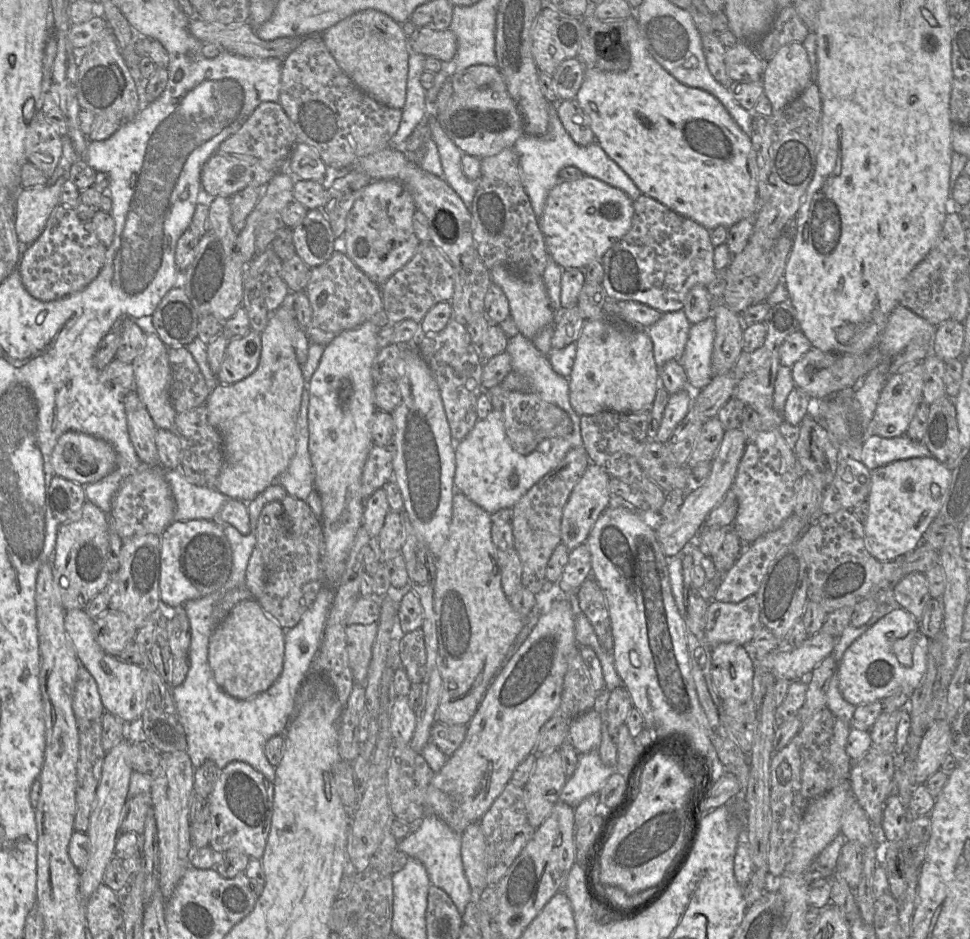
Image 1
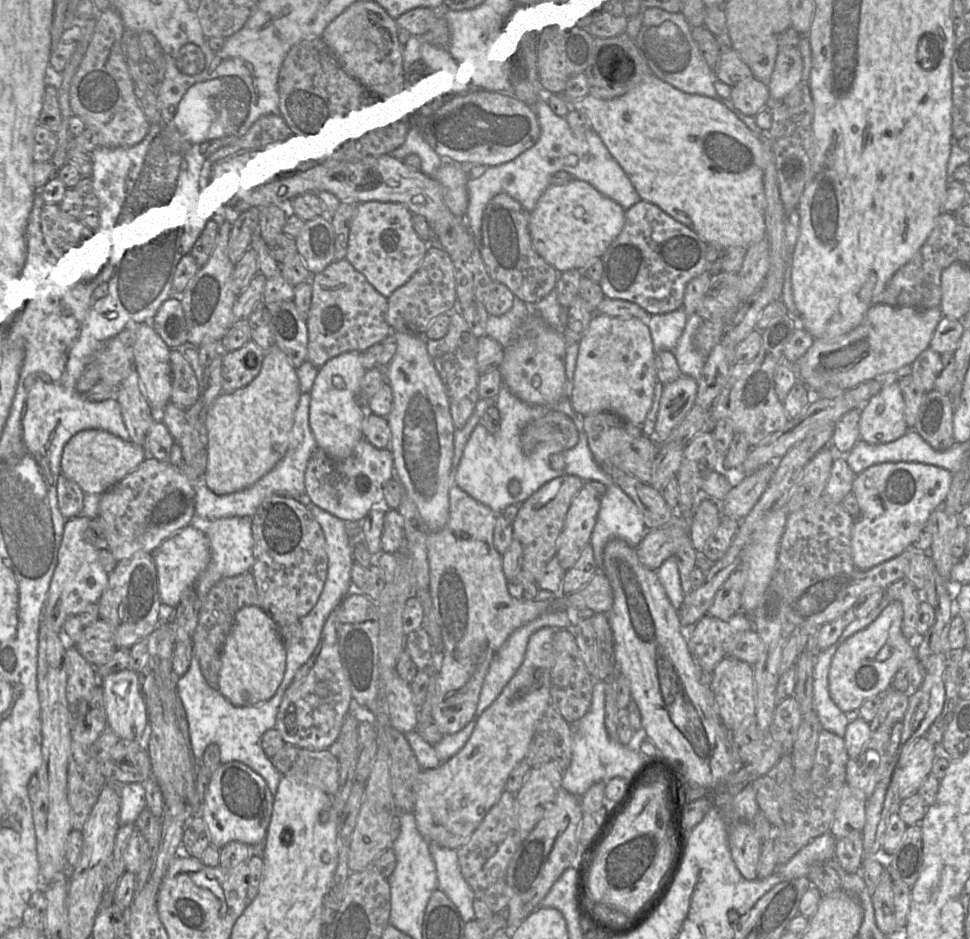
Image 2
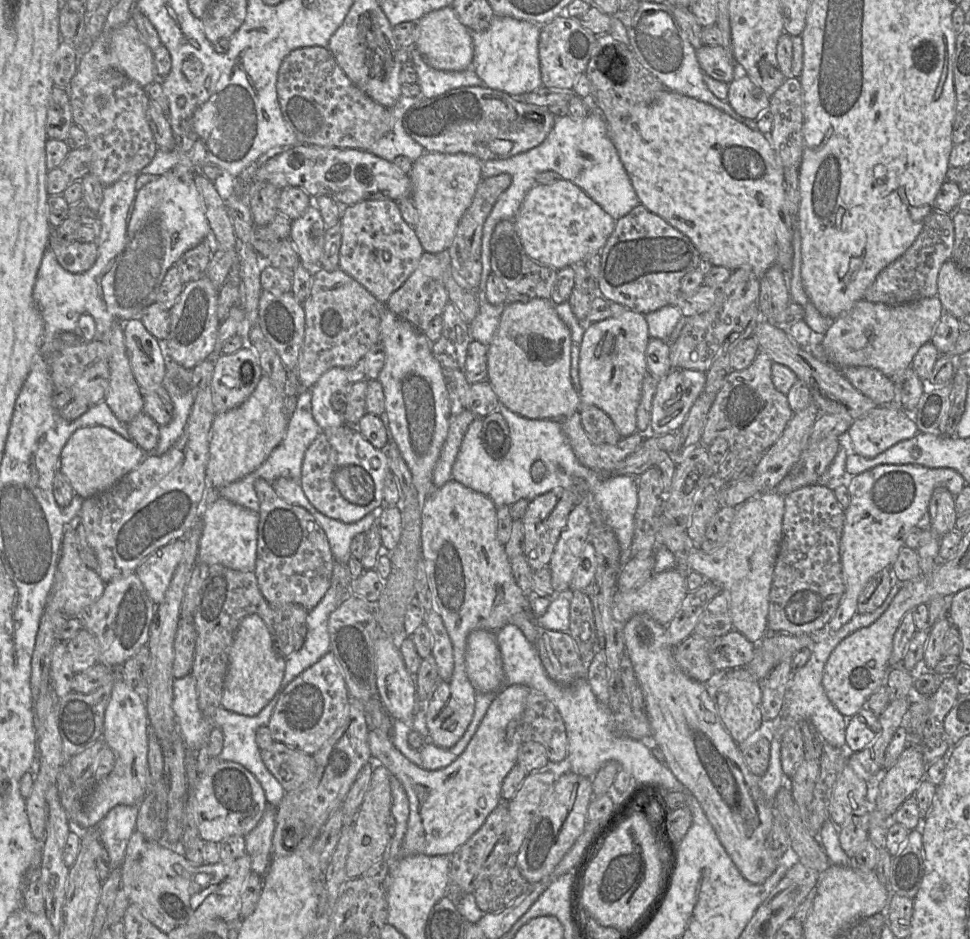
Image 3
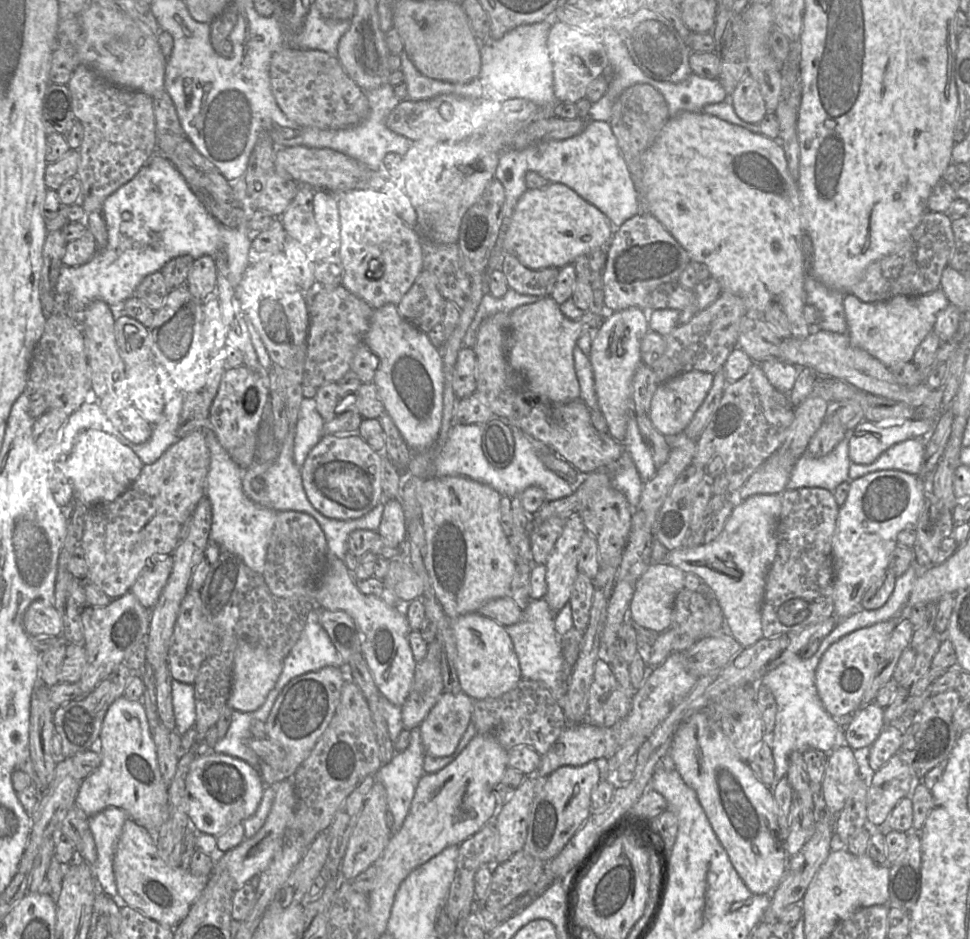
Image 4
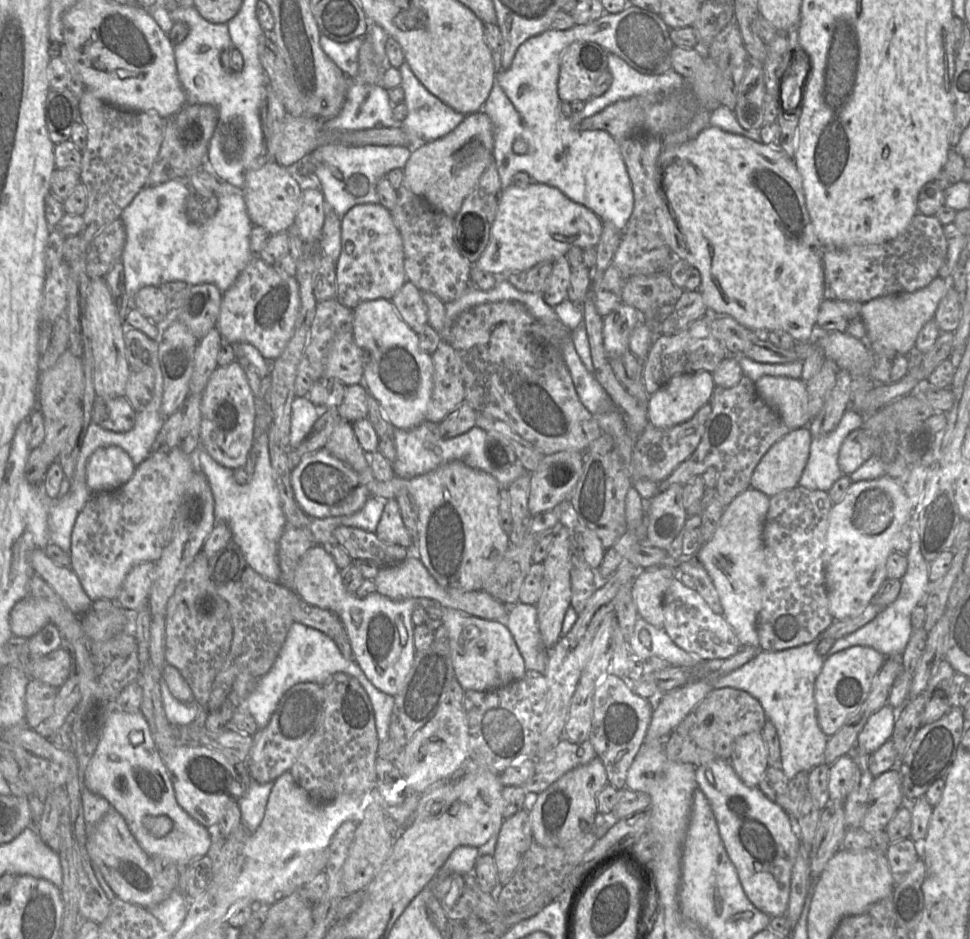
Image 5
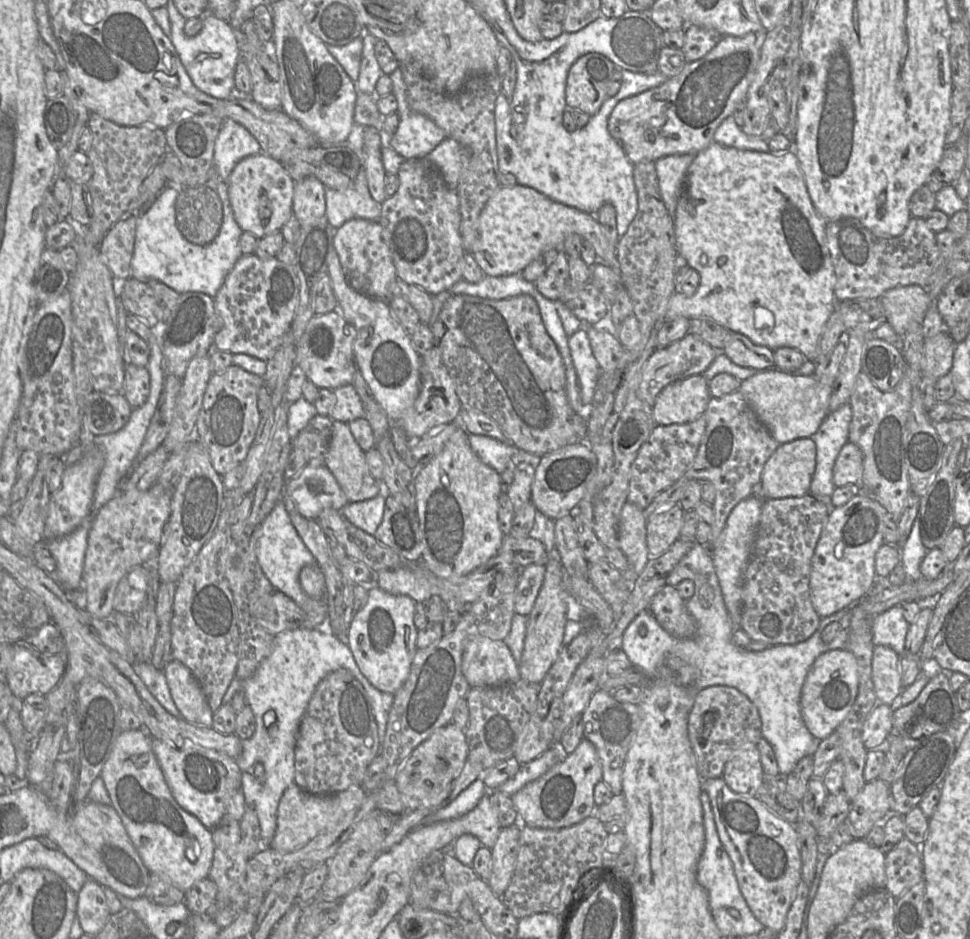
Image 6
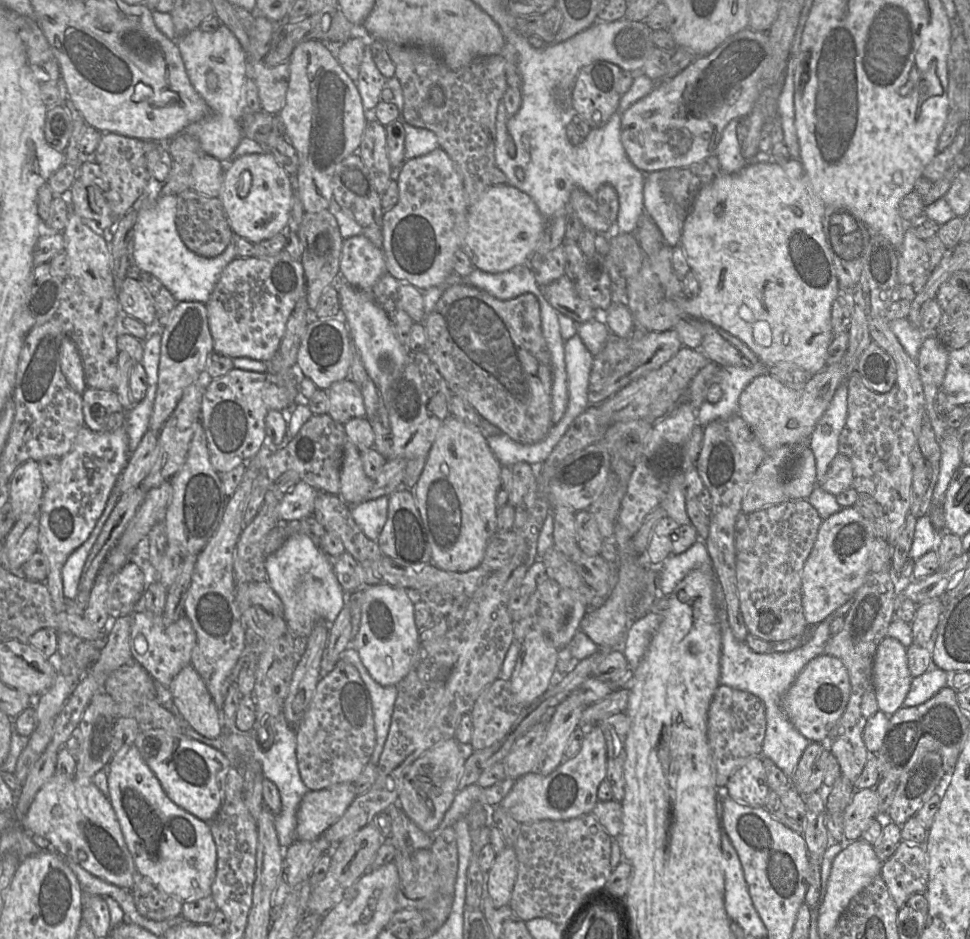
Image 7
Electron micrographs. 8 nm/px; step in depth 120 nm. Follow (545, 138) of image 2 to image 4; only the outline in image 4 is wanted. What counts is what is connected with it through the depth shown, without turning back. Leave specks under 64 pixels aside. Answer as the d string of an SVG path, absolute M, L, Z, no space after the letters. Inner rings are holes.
M587 120L583 130L571 138L547 140L522 149L505 149L500 153L495 170L495 177L502 183L505 196L501 232L490 252L484 275L485 287L487 271L502 269L505 254L502 240L506 231L506 220L508 226L518 199L528 189L525 184L527 171L535 171L549 182L565 184L606 215L614 229L618 229L625 221L639 213L638 194L619 151L617 139L606 121Z

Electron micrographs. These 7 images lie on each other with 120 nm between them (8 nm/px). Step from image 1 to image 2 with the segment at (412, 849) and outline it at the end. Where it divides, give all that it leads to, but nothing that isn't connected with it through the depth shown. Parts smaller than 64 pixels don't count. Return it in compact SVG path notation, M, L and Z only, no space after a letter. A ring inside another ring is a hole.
M429 842L429 850L436 866L438 888L455 904L465 923L473 920L475 891L461 873L457 849Z

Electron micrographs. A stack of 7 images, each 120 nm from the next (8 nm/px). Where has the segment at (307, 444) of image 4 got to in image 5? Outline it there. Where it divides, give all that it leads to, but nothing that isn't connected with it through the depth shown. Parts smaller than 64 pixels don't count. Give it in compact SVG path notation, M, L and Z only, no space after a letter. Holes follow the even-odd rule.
M296 397L292 403L289 448L295 449L306 438L319 419L321 410L308 397Z

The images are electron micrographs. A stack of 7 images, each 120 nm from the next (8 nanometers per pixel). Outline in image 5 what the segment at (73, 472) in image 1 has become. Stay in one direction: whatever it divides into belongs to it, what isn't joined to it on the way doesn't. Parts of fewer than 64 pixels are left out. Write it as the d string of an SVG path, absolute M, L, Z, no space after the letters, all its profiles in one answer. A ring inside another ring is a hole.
M98 448L87 462L86 484L93 495L111 492L126 484L135 470L136 465L122 448Z

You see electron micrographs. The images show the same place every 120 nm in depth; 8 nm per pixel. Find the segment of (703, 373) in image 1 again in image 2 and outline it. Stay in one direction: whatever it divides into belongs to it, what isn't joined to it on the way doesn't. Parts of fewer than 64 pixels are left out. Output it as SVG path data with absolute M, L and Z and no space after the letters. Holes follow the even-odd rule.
M697 314L688 315L684 331L672 352L681 374L693 378L696 382L701 378L707 357L695 349L692 340L704 321Z

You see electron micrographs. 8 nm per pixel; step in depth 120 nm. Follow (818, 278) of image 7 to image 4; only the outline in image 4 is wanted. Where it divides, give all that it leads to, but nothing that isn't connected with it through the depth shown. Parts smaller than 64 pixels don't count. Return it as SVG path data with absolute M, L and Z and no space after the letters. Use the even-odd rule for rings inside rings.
M682 112L668 118L653 144L643 154L642 166L643 177L640 197L647 212L655 217L684 248L691 261L705 264L710 276L718 281L721 292L729 292L742 298L749 313L762 316L771 303L779 304L789 320L791 337L796 339L807 338L812 333L812 328L807 324L803 316L803 308L806 305L804 255L802 249L805 231L801 216L798 184L788 171L787 161L779 141L769 139L761 134L754 134L741 126L728 123L716 116L703 112Z

